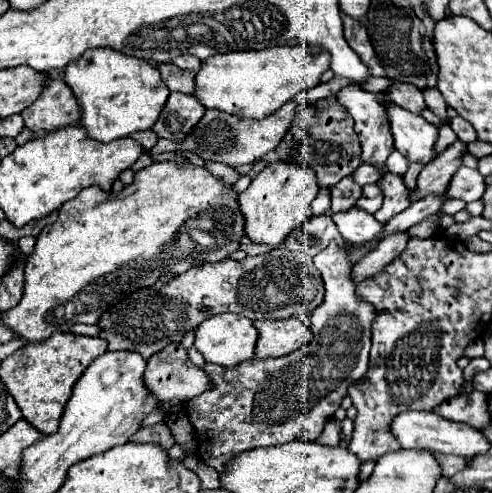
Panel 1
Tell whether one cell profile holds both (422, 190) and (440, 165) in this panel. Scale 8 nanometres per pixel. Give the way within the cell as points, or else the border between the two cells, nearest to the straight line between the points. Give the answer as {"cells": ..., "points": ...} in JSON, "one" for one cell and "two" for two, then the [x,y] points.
{"cells":"one","points":[[431,177]]}

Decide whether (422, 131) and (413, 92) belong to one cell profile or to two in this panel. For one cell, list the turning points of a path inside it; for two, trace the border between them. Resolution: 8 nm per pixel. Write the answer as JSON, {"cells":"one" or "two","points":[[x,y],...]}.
{"cells":"two","points":[[386,91],[388,99],[398,105],[398,107],[405,108],[405,110],[413,114],[421,115]]}

